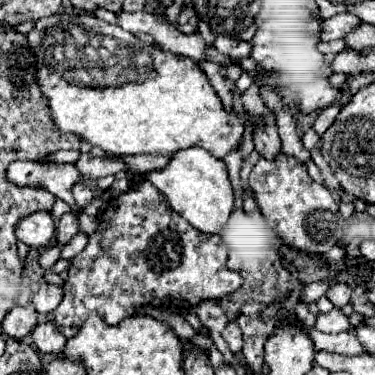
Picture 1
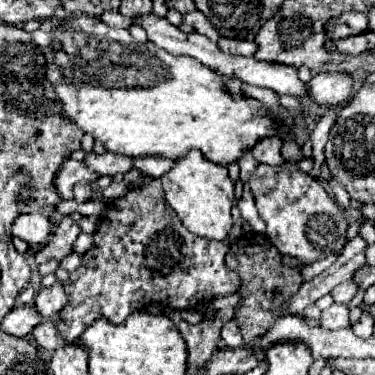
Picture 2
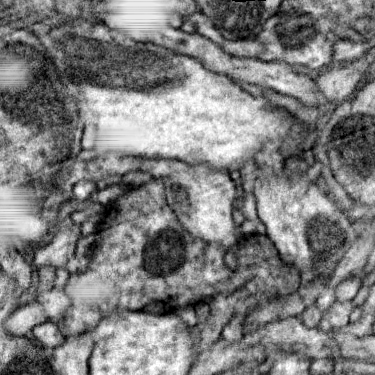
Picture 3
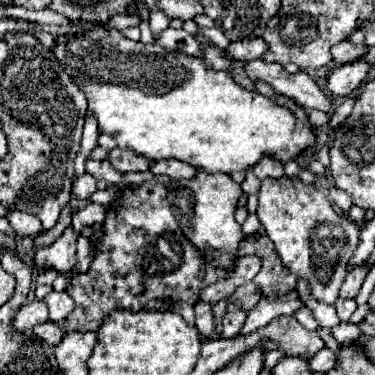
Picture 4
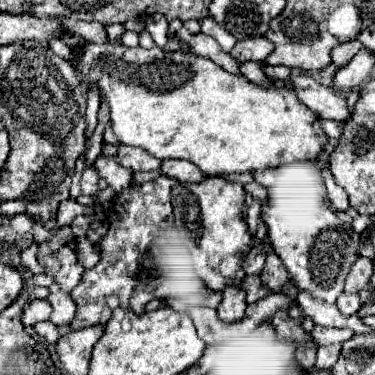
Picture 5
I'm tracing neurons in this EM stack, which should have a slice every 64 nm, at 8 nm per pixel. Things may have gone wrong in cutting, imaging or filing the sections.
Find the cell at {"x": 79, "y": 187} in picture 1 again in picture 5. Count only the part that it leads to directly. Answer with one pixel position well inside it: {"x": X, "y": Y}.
{"x": 90, "y": 180}

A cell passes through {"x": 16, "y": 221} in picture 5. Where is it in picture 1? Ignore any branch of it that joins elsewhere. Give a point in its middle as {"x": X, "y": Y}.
{"x": 36, "y": 231}

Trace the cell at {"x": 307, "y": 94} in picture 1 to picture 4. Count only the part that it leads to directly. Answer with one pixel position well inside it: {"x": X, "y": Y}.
{"x": 344, "y": 80}

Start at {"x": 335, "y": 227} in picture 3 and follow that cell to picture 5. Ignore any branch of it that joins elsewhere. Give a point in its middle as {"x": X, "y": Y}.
{"x": 318, "y": 249}

